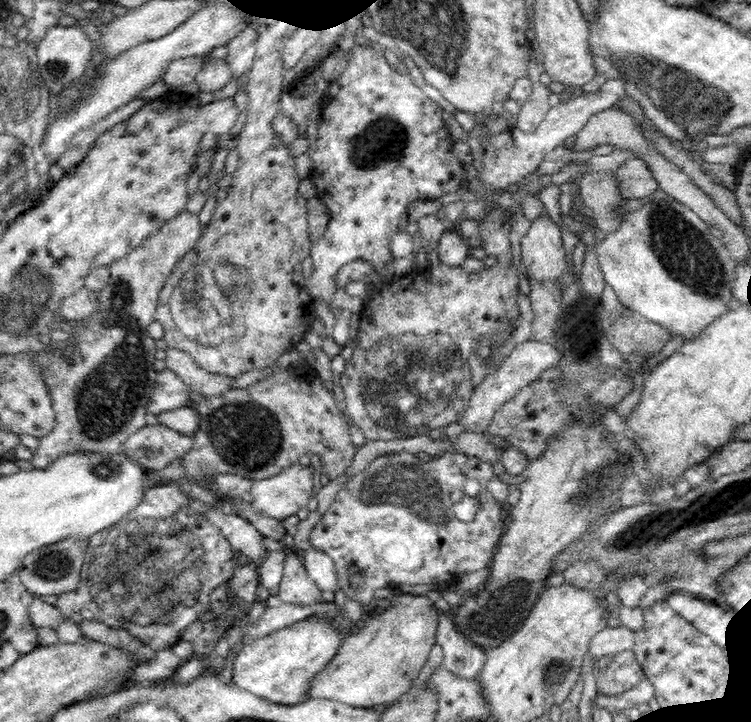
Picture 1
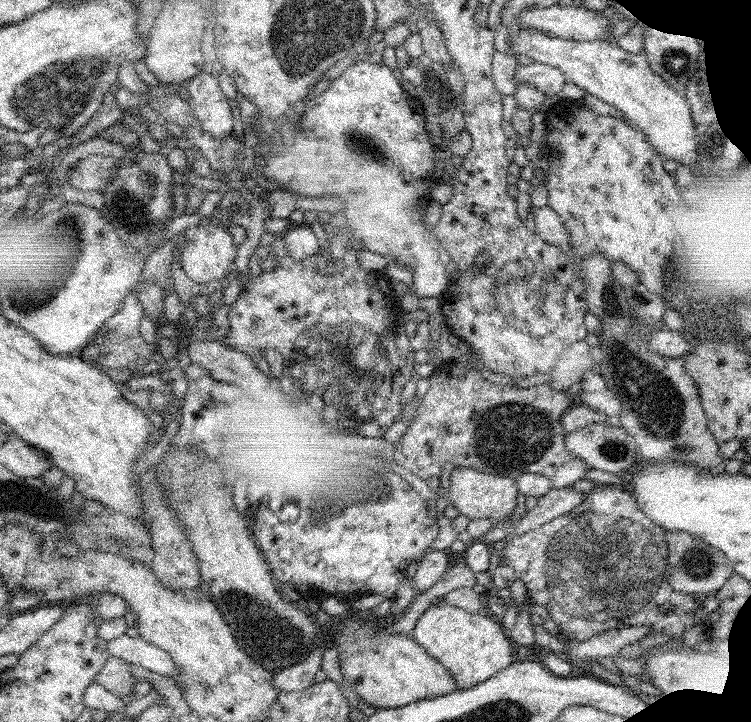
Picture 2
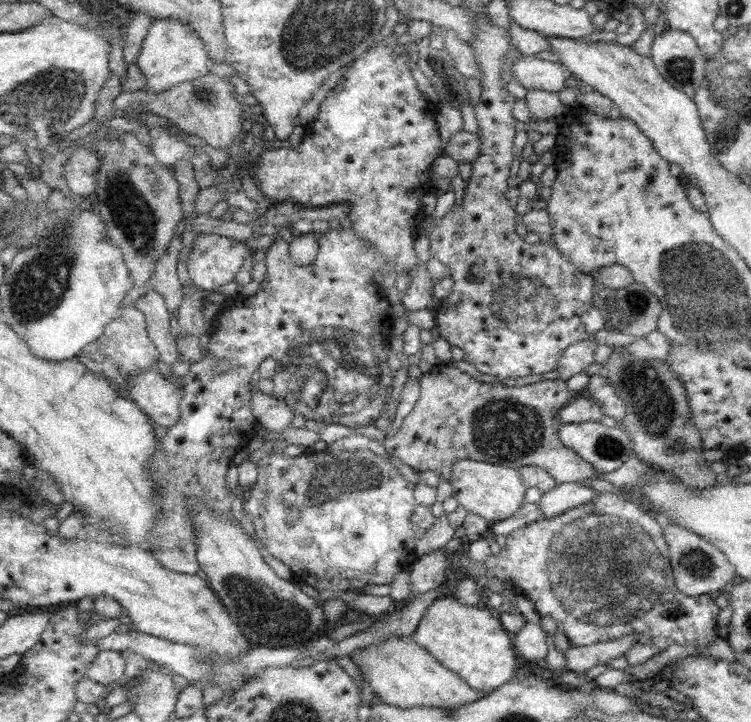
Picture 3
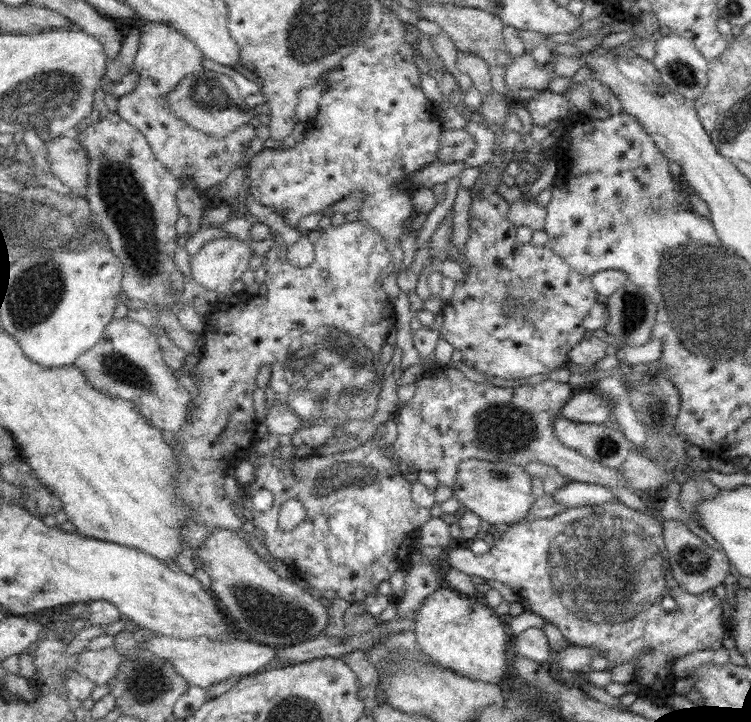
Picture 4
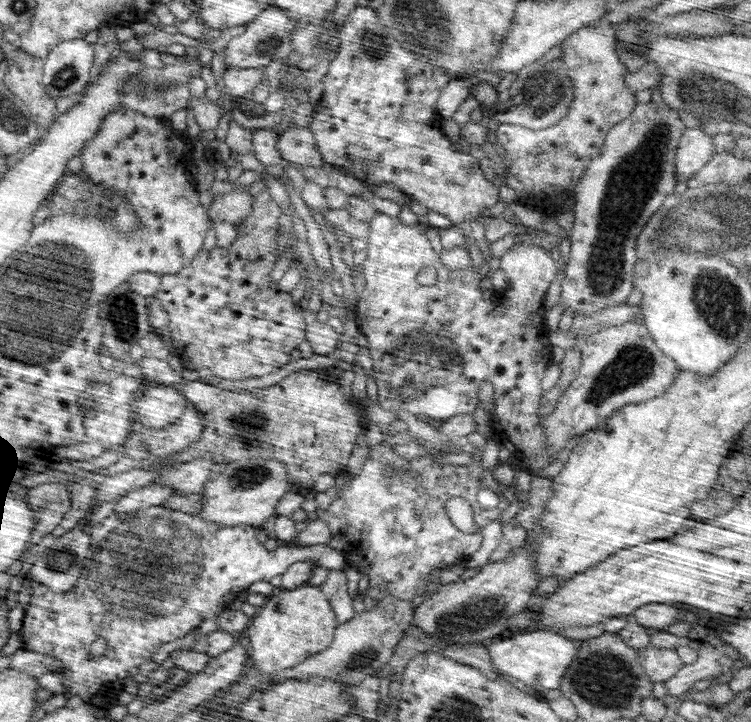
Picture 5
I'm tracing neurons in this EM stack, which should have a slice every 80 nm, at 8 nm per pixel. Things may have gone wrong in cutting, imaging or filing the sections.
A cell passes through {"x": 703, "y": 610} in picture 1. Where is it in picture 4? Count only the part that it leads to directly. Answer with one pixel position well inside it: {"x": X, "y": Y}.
{"x": 13, "y": 636}

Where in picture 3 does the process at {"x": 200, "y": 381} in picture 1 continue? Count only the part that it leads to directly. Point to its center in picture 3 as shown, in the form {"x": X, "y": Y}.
{"x": 579, "y": 358}

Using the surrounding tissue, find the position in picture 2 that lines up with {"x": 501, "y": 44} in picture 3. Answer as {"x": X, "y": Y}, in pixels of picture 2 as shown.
{"x": 484, "y": 48}

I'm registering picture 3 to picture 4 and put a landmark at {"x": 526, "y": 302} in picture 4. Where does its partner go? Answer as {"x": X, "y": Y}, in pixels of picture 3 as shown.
{"x": 526, "y": 302}

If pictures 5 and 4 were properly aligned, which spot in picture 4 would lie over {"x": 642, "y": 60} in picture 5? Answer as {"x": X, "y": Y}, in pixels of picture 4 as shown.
{"x": 108, "y": 60}

